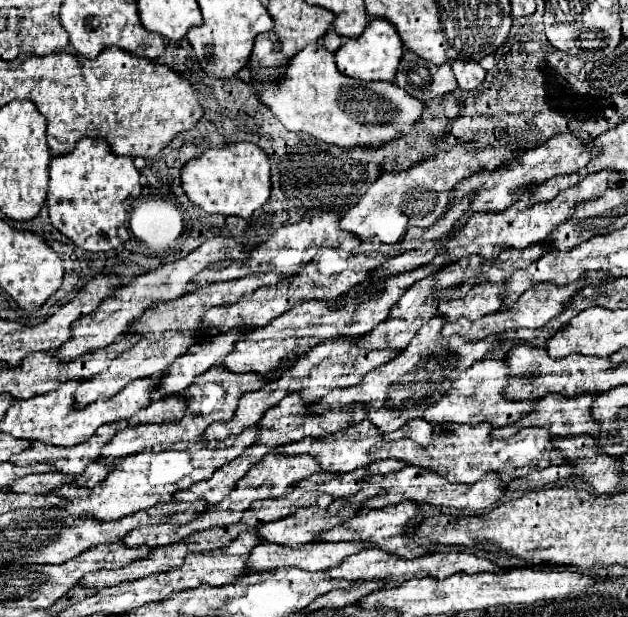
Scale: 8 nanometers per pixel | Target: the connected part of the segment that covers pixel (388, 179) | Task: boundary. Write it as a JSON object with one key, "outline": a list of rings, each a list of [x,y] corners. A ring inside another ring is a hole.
{"outline":[[[458,143],[448,151],[438,151],[436,155],[412,165],[406,171],[398,173],[382,173],[378,181],[370,185],[366,195],[344,213],[340,219],[340,227],[358,235],[362,243],[388,243],[394,245],[404,239],[404,233],[414,227],[430,227],[436,219],[448,209],[450,193],[454,185],[480,169],[494,169],[502,163],[514,159],[518,151],[512,147],[484,147],[476,149],[474,143]]]}

